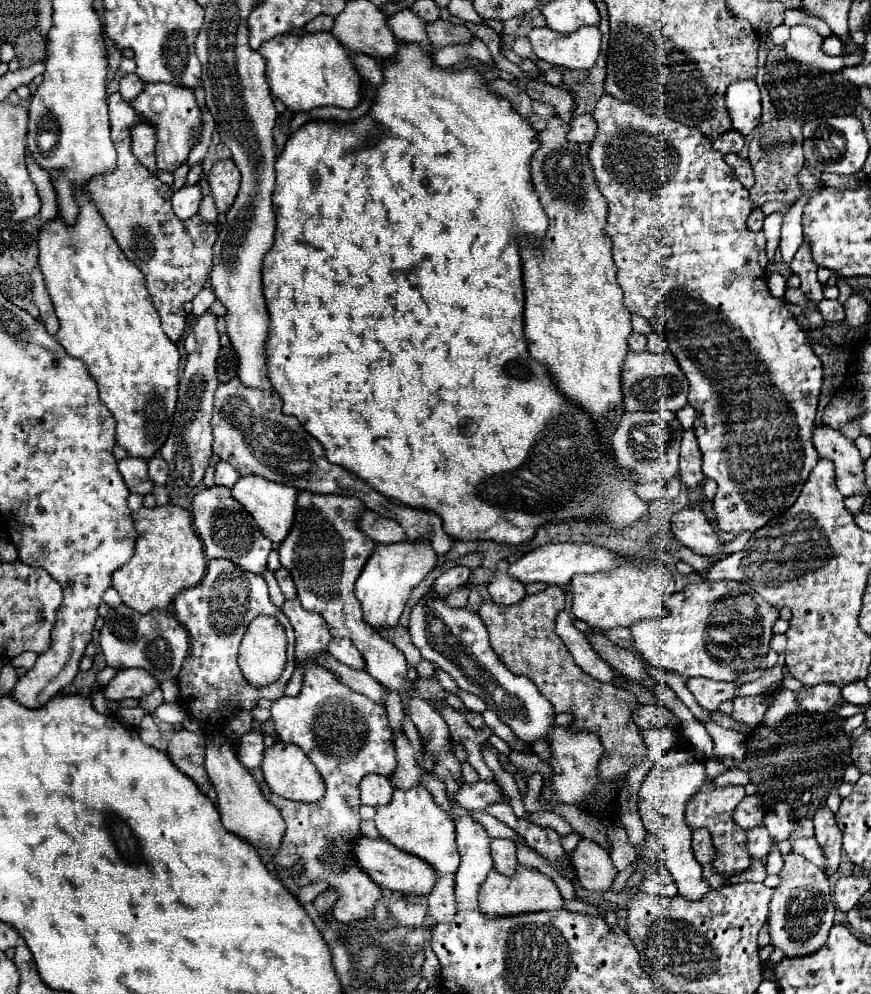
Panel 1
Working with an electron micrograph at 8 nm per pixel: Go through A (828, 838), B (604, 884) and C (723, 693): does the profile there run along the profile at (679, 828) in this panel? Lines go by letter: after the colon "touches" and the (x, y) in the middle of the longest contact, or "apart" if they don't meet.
A: apart
B: apart
C: apart

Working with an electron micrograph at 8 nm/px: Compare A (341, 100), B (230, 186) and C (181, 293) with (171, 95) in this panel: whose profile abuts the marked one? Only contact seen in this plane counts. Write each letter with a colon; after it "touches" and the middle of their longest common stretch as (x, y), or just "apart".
A: apart
B: apart
C: touches (134, 111)

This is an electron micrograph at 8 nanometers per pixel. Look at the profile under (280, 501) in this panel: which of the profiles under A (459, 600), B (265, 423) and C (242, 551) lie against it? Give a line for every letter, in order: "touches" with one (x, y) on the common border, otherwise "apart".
A: apart
B: touches (271, 480)
C: touches (250, 515)

